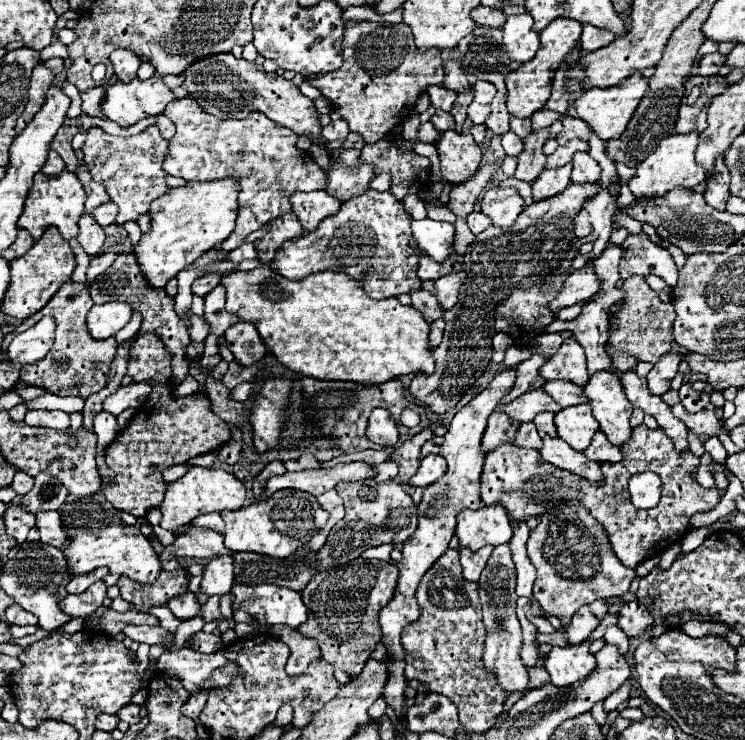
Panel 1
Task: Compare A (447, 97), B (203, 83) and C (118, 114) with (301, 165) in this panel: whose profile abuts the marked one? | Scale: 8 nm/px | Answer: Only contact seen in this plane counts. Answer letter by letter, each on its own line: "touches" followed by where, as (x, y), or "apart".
A: apart
B: touches (244, 117)
C: touches (168, 103)

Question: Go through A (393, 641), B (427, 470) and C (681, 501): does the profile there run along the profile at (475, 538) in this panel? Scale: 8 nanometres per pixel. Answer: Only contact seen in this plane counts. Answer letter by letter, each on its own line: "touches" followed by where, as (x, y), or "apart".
A: touches (459, 513)
B: apart
C: touches (499, 503)

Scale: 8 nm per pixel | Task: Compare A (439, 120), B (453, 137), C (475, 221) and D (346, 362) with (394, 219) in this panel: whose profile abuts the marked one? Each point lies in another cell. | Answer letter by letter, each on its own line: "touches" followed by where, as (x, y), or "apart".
A: apart
B: apart
C: apart
D: touches (336, 272)

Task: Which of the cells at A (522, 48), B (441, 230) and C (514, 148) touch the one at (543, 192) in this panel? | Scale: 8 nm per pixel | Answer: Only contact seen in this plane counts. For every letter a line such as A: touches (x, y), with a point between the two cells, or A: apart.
A: apart
B: apart
C: apart

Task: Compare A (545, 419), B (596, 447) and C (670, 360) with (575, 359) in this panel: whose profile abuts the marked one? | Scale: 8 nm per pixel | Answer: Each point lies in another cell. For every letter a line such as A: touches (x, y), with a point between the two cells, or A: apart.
A: apart
B: apart
C: apart

